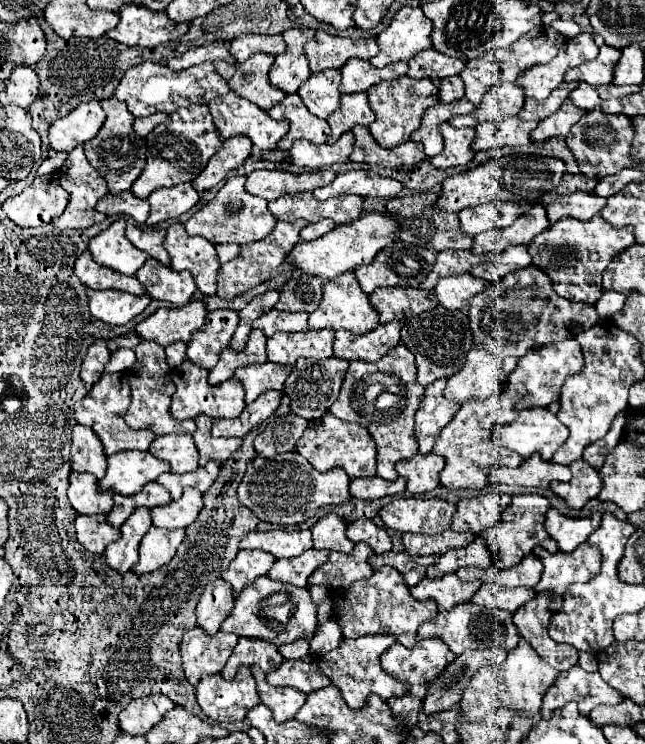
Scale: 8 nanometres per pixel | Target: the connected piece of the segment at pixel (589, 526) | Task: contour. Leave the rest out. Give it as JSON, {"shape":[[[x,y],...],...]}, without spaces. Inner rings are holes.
{"shape":[[[549,508],[545,528],[549,536],[557,542],[561,552],[573,552],[579,544],[583,544],[591,532],[595,530],[593,516],[585,518],[569,518],[561,514],[557,508]]]}

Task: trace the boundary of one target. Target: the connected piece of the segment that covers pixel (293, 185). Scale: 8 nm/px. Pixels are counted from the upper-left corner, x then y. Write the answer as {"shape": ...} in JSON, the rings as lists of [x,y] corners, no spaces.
{"shape":[[[253,170],[247,174],[247,192],[261,196],[265,200],[275,200],[283,194],[315,190],[327,186],[337,174],[333,170],[311,172],[311,174],[291,174],[283,170]]]}

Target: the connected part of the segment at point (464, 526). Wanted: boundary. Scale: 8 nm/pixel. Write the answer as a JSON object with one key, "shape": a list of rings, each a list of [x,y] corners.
{"shape":[[[483,494],[475,498],[461,498],[457,504],[457,512],[453,514],[451,528],[457,532],[473,532],[481,534],[485,528],[493,526],[501,512],[509,506],[509,494]]]}

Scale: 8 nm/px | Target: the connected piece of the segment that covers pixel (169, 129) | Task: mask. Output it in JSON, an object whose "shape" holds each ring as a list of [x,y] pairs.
{"shape":[[[193,104],[189,108],[179,108],[169,116],[167,124],[161,128],[155,128],[147,136],[147,148],[149,148],[147,164],[141,176],[131,186],[131,192],[143,200],[147,200],[147,196],[161,186],[175,186],[181,182],[195,180],[207,166],[209,158],[221,148],[221,140],[215,134],[215,124],[211,120],[207,106]]]}

